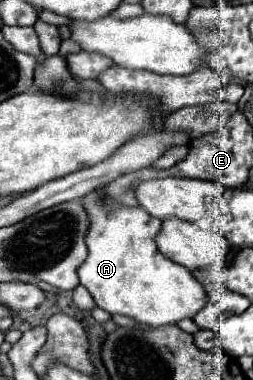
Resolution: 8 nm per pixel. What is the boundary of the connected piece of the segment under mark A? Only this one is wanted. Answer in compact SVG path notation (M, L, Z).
M98 191L86 195L82 201L86 211L90 213L90 229L86 235L88 245L88 257L78 269L80 285L88 289L88 293L94 297L96 305L110 315L126 315L134 319L136 323L144 323L150 327L164 327L164 325L176 325L182 319L192 319L202 305L206 305L208 291L204 285L200 285L186 267L166 259L154 245L154 233L158 233L162 221L150 217L142 207L122 207L116 205L112 199L104 197Z

